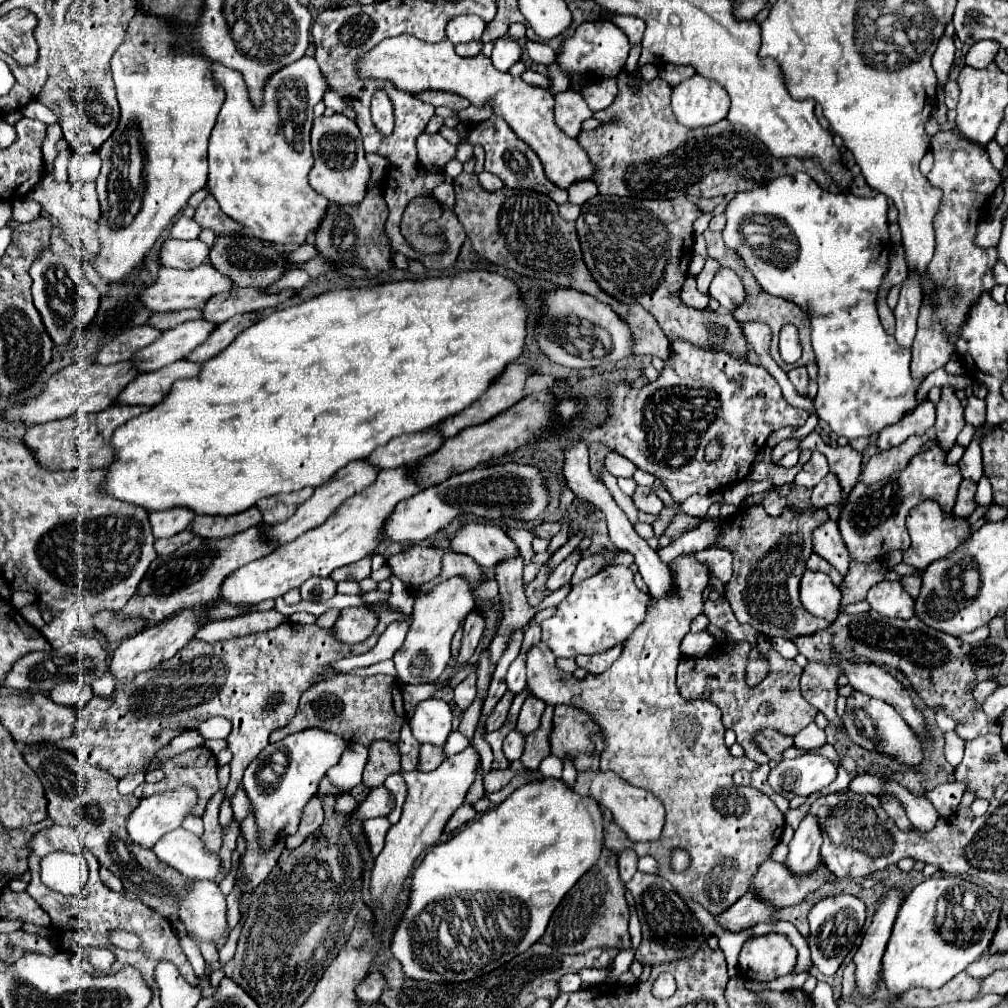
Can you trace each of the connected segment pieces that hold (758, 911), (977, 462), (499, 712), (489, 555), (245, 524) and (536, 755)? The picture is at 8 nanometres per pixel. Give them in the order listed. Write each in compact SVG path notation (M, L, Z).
M745 893L733 907L729 907L721 915L717 915L715 921L723 927L723 931L739 933L739 931L749 929L749 927L753 927L757 923L771 921L773 911L775 911L773 905L763 903L761 899L757 899L751 893Z
M971 441L971 445L965 449L963 457L959 459L957 467L961 469L961 475L963 479L971 479L971 481L979 481L981 475L983 475L983 465L981 465L981 447L979 447L979 441Z
M507 691L507 693L501 697L501 701L493 707L491 715L489 715L487 721L485 721L485 731L487 731L487 733L499 729L499 727L505 723L505 719L507 719L507 711L509 711L511 703L513 703L513 695Z
M465 523L451 539L451 551L473 557L485 571L495 569L501 561L519 555L515 543L495 523Z
M251 507L251 509L243 511L241 515L231 515L231 517L199 515L193 519L193 525L189 525L187 529L191 529L197 537L221 539L225 535L235 535L237 531L245 531L259 523L261 523L261 513L257 507Z
M547 705L543 711L543 719L537 731L533 731L533 735L527 735L527 745L525 745L525 753L521 757L525 769L537 769L539 763L551 753L549 747L549 733L551 733L551 725L553 725L553 705Z

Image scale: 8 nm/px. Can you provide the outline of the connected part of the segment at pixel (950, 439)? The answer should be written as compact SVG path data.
M943 387L941 401L937 403L937 421L935 421L935 431L933 431L933 443L937 447L943 447L945 453L951 451L955 445L955 439L959 431L965 427L963 419L963 407L959 399L953 393L953 387Z

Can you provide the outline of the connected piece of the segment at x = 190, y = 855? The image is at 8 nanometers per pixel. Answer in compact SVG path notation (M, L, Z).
M181 827L165 833L153 845L153 853L163 863L191 879L215 881L219 873L219 855L209 853L197 835Z

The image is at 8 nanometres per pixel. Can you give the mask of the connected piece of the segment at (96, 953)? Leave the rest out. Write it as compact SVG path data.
M83 949L83 951L89 955L89 959L97 971L109 971L111 969L113 953L109 949Z

